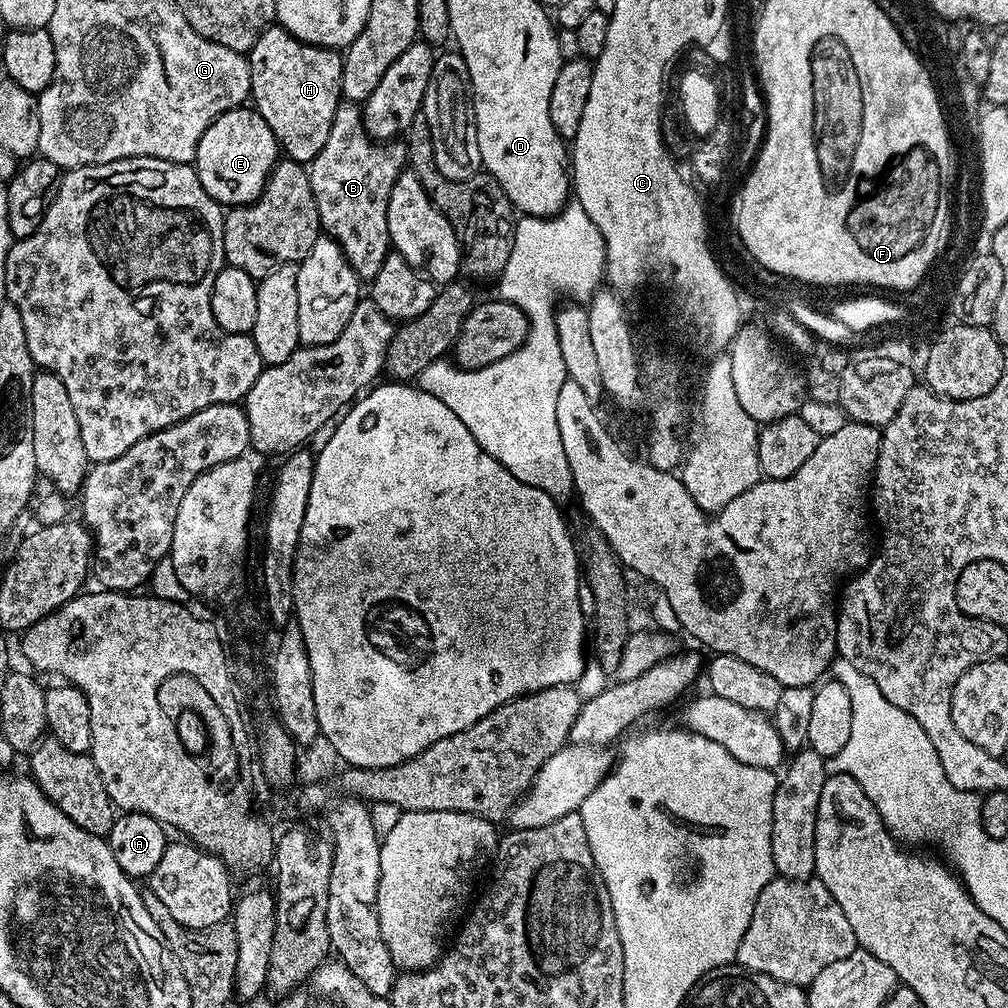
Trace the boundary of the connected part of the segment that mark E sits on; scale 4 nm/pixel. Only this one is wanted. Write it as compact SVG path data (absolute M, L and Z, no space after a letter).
M241 106L231 108L208 127L200 139L194 167L206 194L210 194L217 204L253 204L264 193L268 177L272 175L281 152L274 138L274 130L266 126L266 118L259 116L255 107Z

